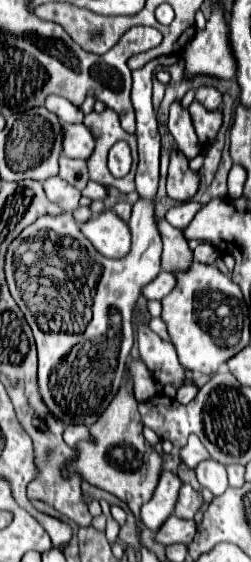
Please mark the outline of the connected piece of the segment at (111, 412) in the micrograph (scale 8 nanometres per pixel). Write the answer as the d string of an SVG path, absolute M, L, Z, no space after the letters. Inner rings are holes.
M124 382L118 390L118 396L110 402L106 412L102 412L98 422L88 428L92 440L76 444L76 458L70 460L68 466L62 470L62 478L78 474L84 482L102 488L126 502L128 508L138 516L140 506L146 500L150 500L154 492L154 484L160 474L160 454L142 436L138 402L134 400L134 394L130 394L128 390L130 382Z

